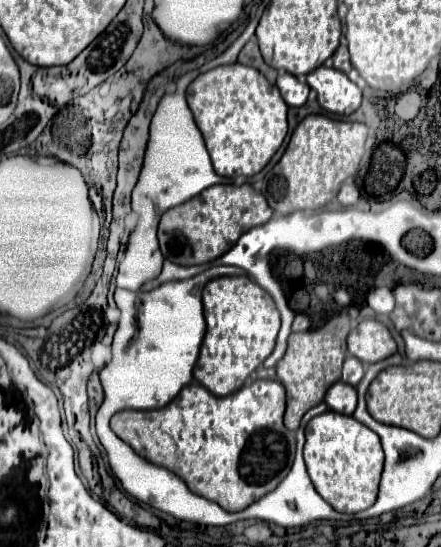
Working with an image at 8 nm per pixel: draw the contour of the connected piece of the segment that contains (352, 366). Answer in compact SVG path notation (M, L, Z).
M347 357L345 363L343 363L343 377L341 377L341 381L355 387L363 379L363 373L365 373L365 365L359 359L355 359L355 357Z

